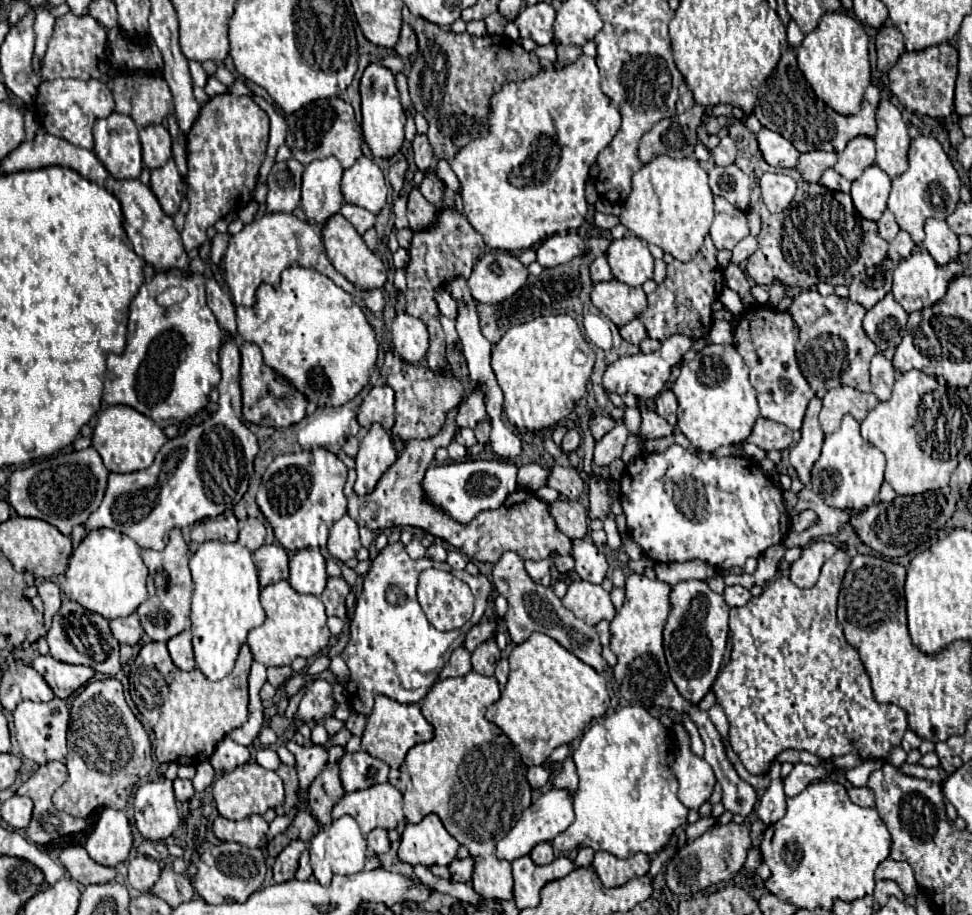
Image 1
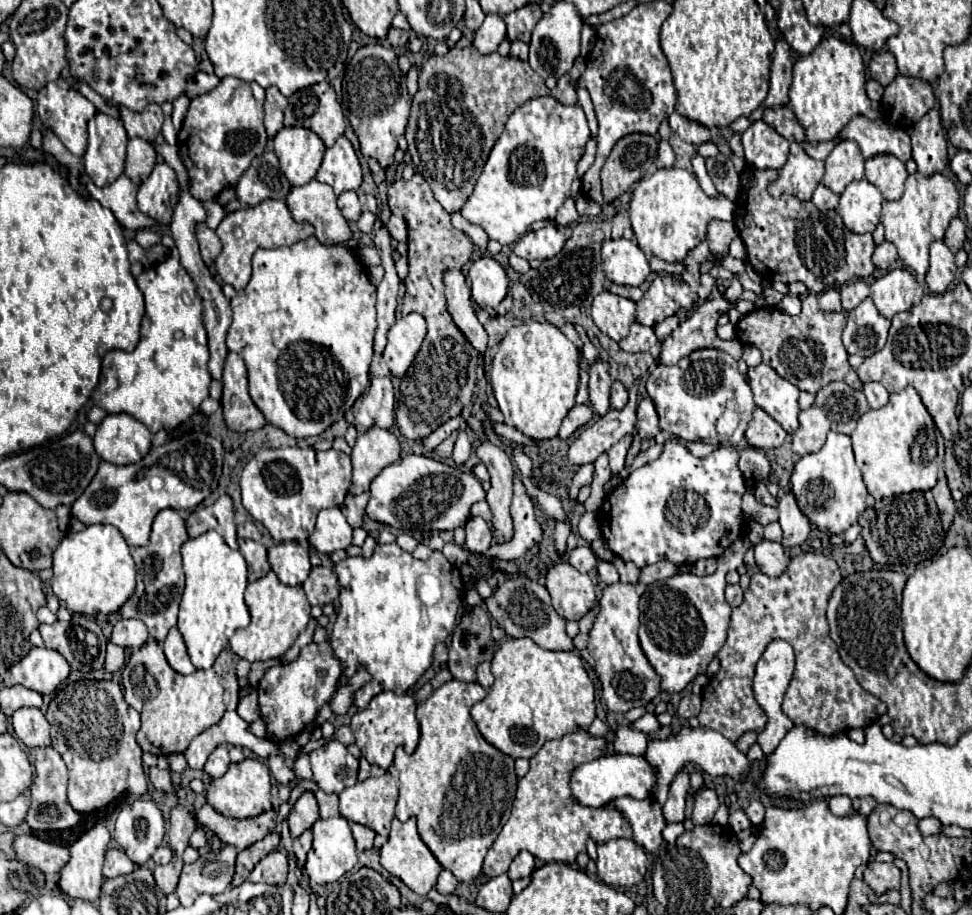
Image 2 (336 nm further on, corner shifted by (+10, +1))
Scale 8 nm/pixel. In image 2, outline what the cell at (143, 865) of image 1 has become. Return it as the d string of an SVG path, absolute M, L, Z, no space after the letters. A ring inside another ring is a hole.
M108 849L106 861L104 861L104 877L120 877L128 875L136 869L136 863L128 859L128 855L122 849Z

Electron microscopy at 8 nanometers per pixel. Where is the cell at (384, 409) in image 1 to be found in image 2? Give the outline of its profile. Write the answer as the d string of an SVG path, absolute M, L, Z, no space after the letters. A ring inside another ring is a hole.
M374 377L370 391L362 397L356 411L354 427L358 433L368 431L372 425L390 429L395 422L394 389L388 377Z

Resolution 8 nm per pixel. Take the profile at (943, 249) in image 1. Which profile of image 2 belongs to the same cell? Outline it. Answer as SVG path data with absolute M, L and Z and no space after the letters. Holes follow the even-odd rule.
M934 241L930 245L930 267L926 273L926 283L932 293L944 293L956 275L954 253L944 245L944 241Z

